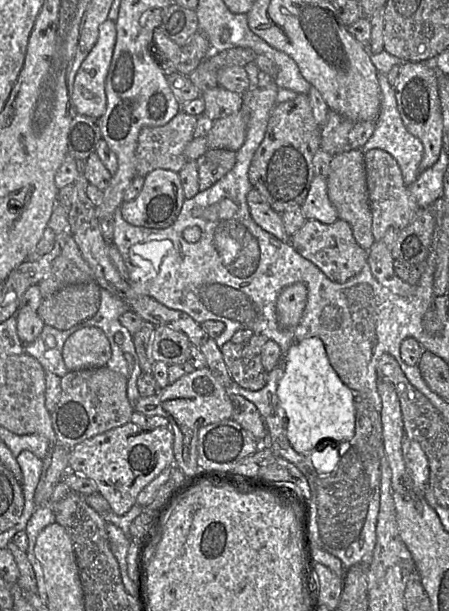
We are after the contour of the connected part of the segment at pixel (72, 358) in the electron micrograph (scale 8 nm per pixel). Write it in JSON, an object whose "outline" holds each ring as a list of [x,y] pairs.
{"outline":[[[93,326],[81,328],[64,343],[62,357],[69,372],[106,367],[112,356],[104,332]]]}

